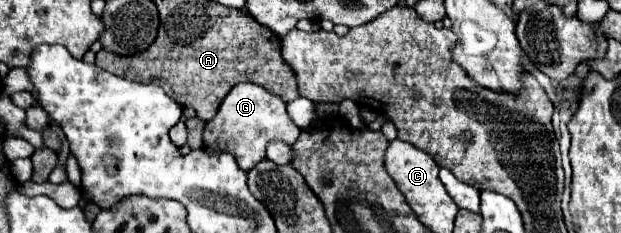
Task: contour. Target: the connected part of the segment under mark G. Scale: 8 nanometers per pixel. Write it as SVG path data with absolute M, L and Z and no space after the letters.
M237 84L221 102L219 112L213 120L207 122L203 132L203 146L207 150L225 150L237 158L241 170L251 170L257 162L265 160L265 150L271 140L283 140L287 144L295 144L301 134L301 128L289 120L285 102L281 96L265 90L257 84Z

